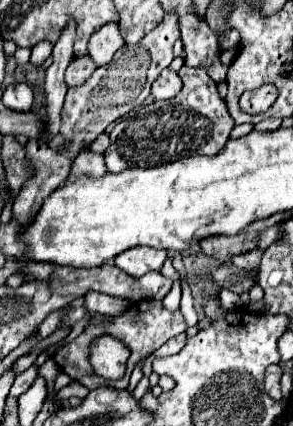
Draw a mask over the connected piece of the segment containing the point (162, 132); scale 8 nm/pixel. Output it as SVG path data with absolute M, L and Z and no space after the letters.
M183 65L179 73L185 85L175 99L143 105L111 129L111 145L105 151L105 165L111 173L129 167L157 167L195 153L215 155L227 143L235 121L217 91L217 83L201 67Z

